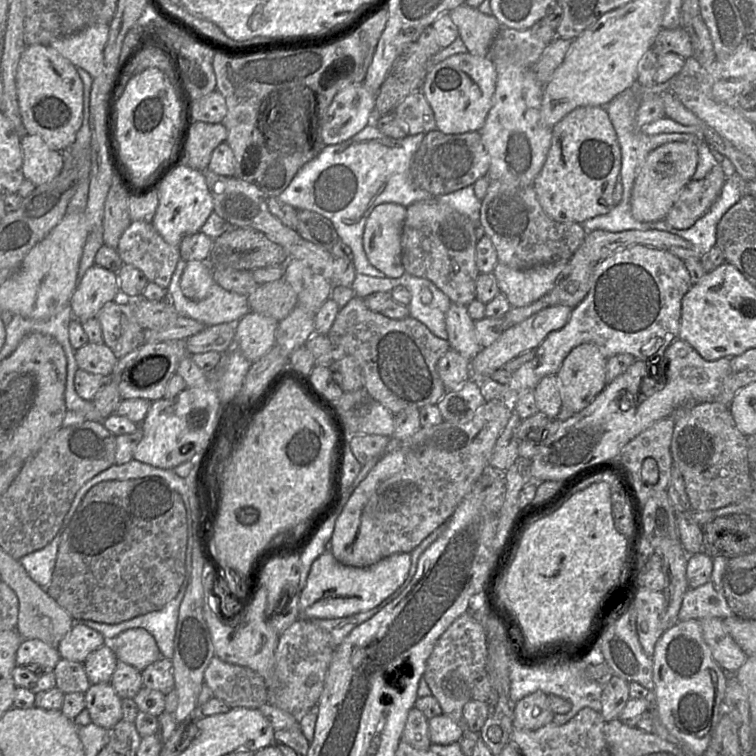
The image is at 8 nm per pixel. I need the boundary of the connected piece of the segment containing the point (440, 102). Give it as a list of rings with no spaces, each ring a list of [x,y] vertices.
[[[456,54],[430,67],[421,90],[434,112],[436,129],[445,134],[479,131],[492,106],[496,82],[495,65],[488,57]]]

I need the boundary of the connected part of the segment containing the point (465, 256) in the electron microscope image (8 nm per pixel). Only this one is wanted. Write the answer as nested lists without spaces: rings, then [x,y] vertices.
[[[431,197],[412,203],[406,208],[406,218],[401,233],[401,261],[406,272],[434,283],[452,303],[467,306],[476,298],[476,278],[479,274],[475,263],[475,248],[480,236],[479,225],[467,216]]]

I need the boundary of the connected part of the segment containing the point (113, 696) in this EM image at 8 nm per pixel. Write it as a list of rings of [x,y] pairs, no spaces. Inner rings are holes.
[[[110,682],[91,685],[84,697],[93,724],[112,730],[122,719],[122,699]]]

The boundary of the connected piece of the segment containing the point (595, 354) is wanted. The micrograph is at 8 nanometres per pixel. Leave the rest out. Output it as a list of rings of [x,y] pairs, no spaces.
[[[592,343],[581,344],[567,355],[556,373],[565,410],[579,413],[604,389],[607,360]]]

